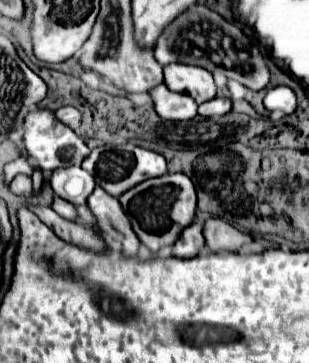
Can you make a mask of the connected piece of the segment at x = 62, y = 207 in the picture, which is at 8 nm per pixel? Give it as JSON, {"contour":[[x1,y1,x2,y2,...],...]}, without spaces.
{"contour":[[53,197,51,209,53,209,55,213,59,213,61,217,65,217,65,219,71,219,71,221,75,221,75,207,73,207,73,205,69,205,67,201,63,201,61,197]]}

